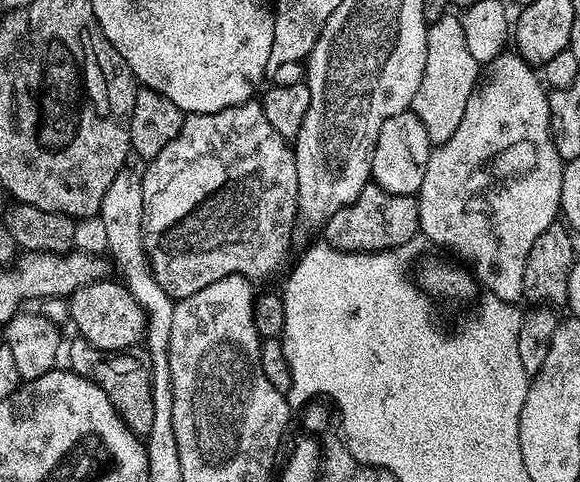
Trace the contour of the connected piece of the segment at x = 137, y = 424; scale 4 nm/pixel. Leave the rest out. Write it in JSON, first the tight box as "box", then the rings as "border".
{"box":[69,338,152,438],"border":[[[74,338],[70,344],[69,371],[80,374],[94,383],[108,394],[112,406],[120,414],[120,418],[129,426],[134,435],[139,438],[146,437],[152,430],[152,386],[150,385],[150,361],[134,354],[115,354],[103,352],[81,338]]]}

